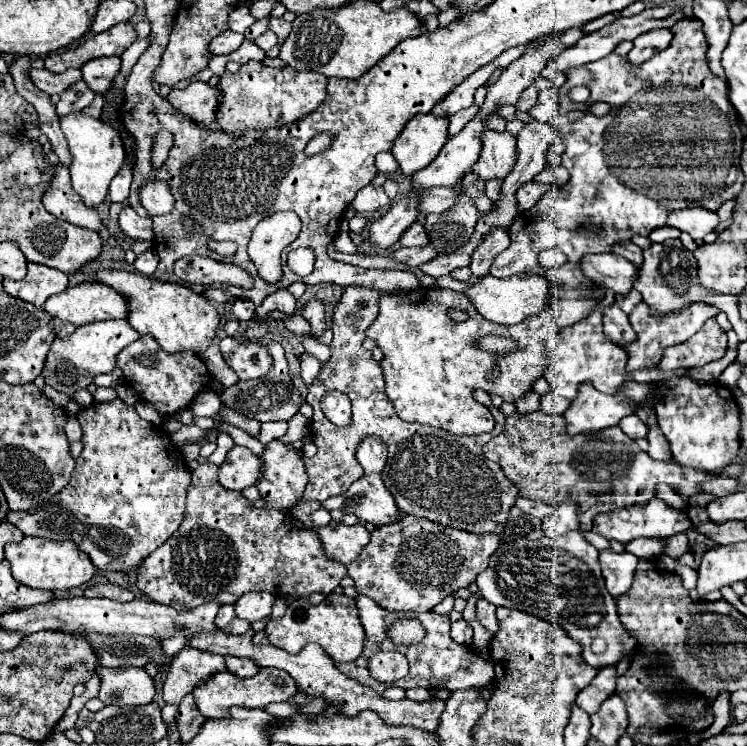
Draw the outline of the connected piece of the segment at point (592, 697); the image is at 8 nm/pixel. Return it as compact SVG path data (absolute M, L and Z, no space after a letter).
M615 666L601 668L597 676L591 680L591 684L577 694L575 704L581 706L587 714L595 714L599 706L615 692L615 684L617 684L617 668Z

